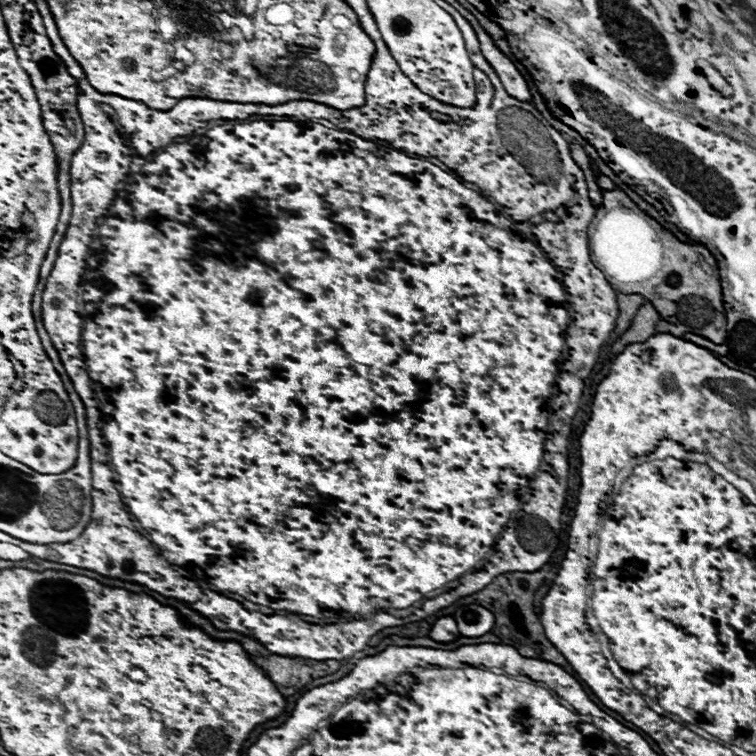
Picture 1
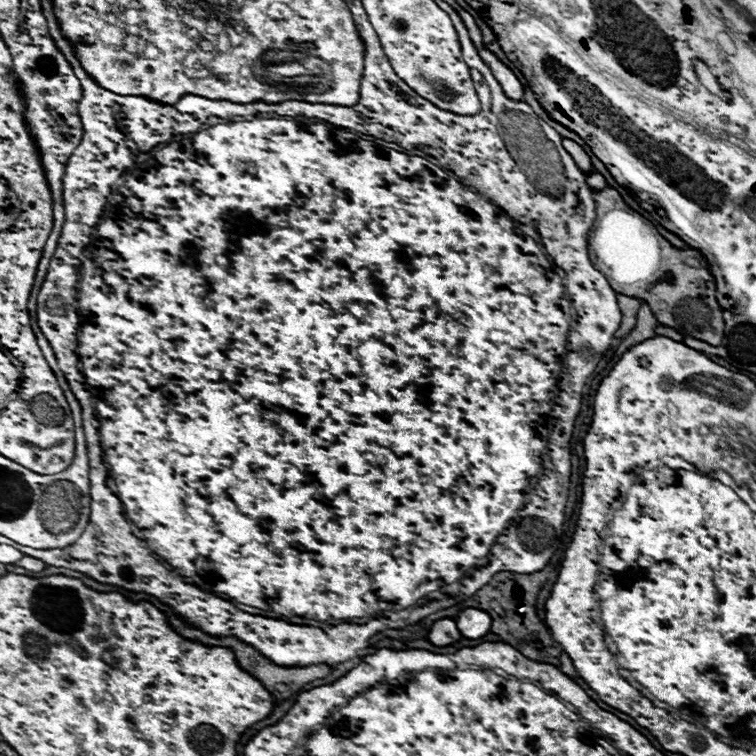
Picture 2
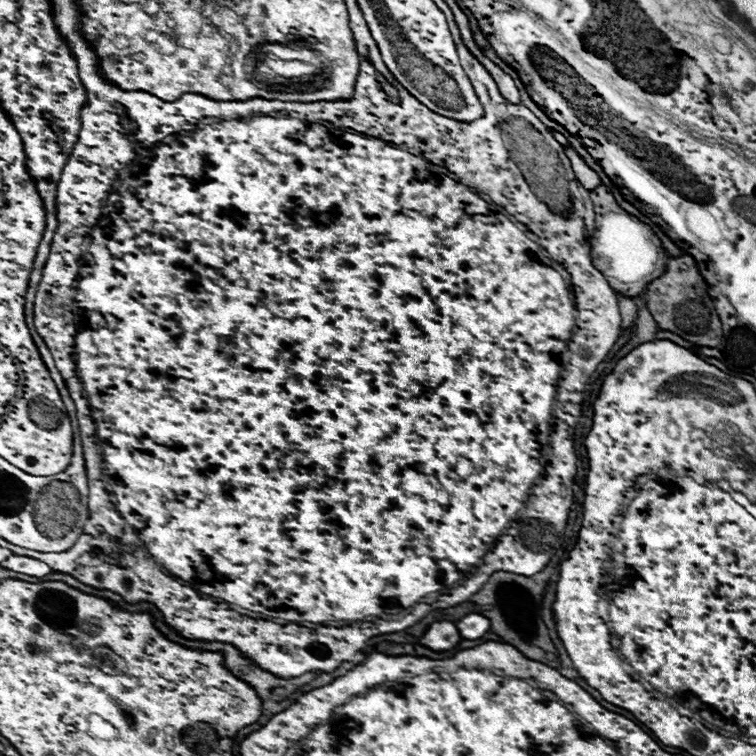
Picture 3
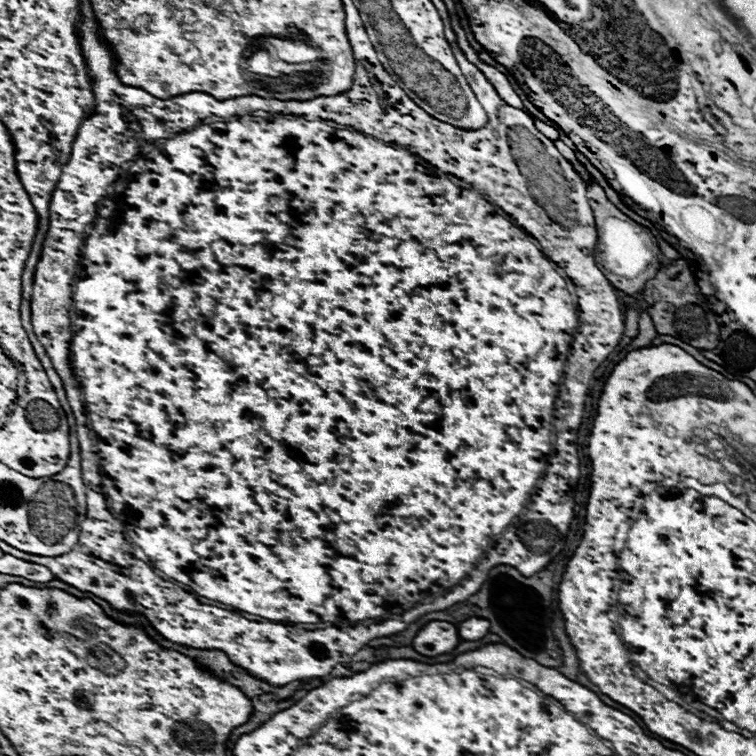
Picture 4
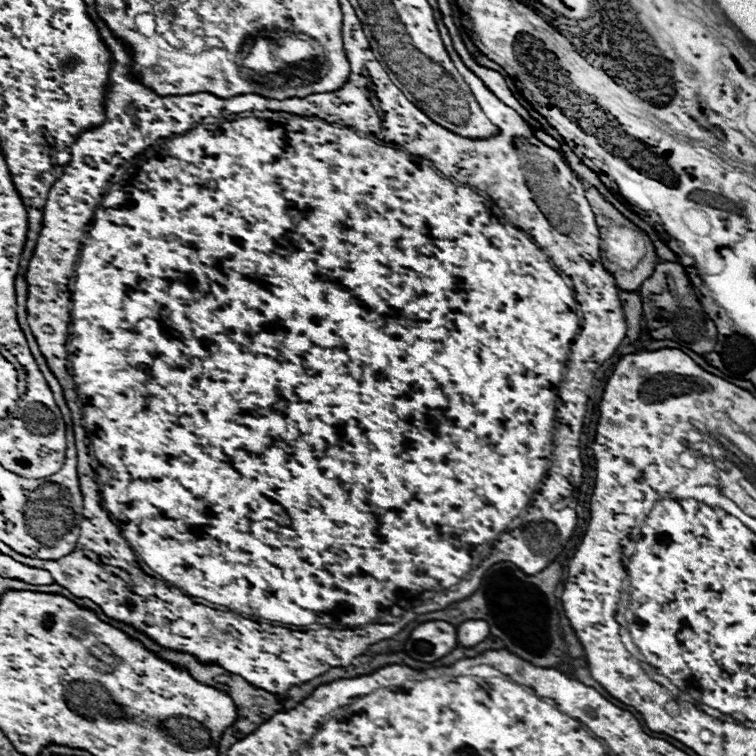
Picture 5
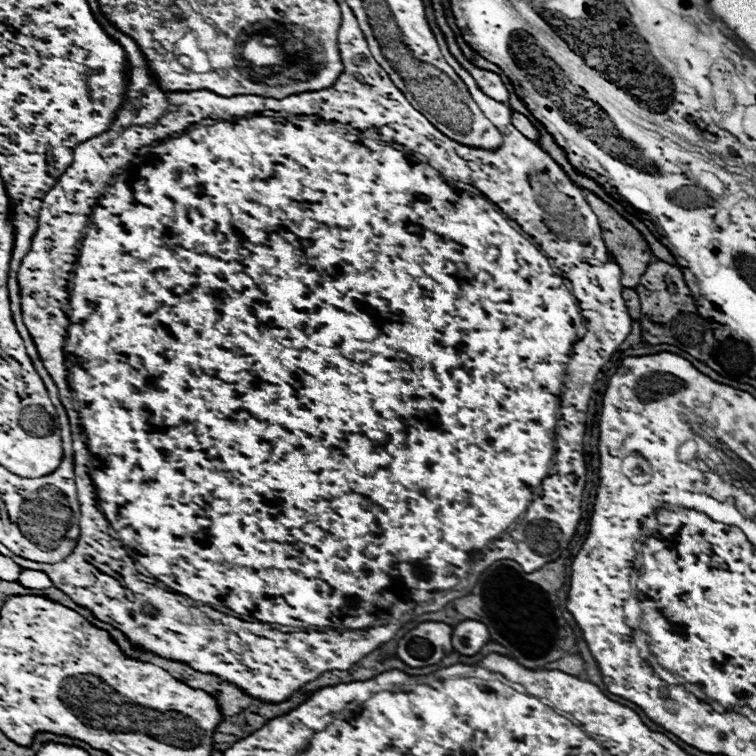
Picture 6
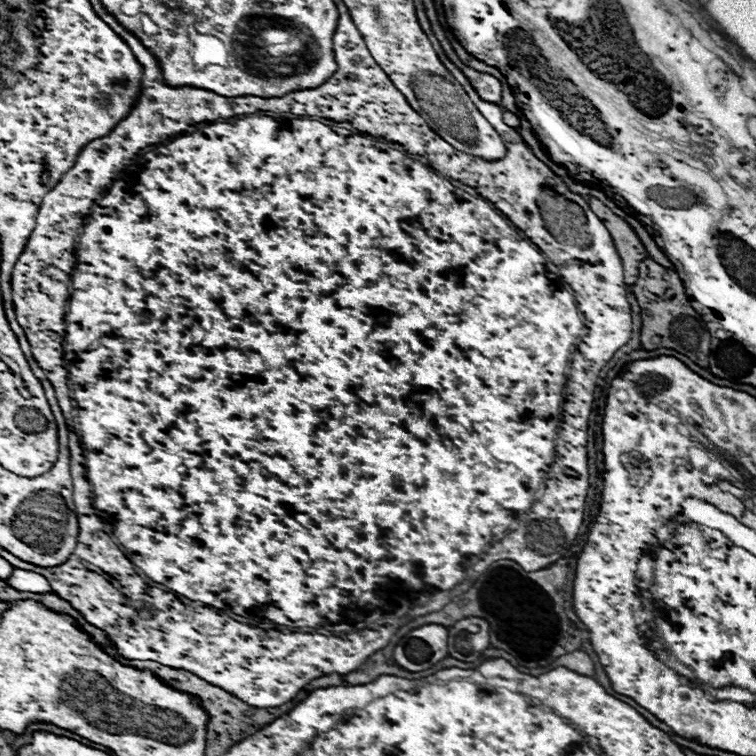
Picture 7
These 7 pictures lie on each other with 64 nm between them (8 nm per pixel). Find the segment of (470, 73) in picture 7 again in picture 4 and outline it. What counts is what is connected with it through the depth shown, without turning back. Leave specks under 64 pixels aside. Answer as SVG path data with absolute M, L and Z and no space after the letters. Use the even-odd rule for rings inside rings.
M466 56L486 78L488 78L488 82L494 86L494 90L498 92L498 96L502 96L502 100L506 100L506 104L510 104L510 106L514 106L514 108L520 108L520 110L524 110L524 104L522 104L522 100L518 98L518 94L512 90L512 86L510 86L510 82L508 82L508 78L502 74L502 72L498 72L496 68L492 68L492 66L488 66L488 64L484 64L478 56Z

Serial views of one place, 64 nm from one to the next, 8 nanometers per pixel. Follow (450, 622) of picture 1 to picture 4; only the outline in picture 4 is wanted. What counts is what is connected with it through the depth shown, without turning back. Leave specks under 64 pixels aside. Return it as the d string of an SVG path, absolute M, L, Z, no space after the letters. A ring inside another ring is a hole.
M428 622L424 624L418 634L412 640L412 648L426 656L426 658L434 658L446 652L452 652L458 646L460 638L458 638L458 630L454 624L450 622Z

